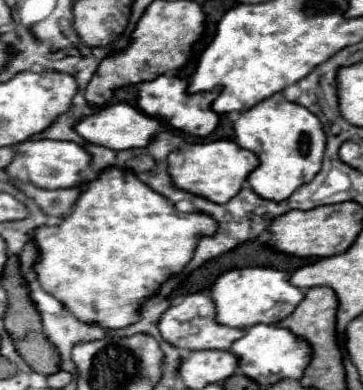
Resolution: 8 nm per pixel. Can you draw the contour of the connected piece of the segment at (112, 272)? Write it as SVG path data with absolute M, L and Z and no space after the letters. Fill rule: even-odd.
M107 167L87 183L73 211L65 215L59 225L41 225L31 233L31 241L39 251L33 269L41 287L57 297L75 317L81 317L81 321L95 321L107 329L121 329L135 323L139 319L139 305L153 295L167 277L179 273L191 261L199 237L213 235L215 231L217 223L209 215L179 213L171 201L155 193L131 171Z

